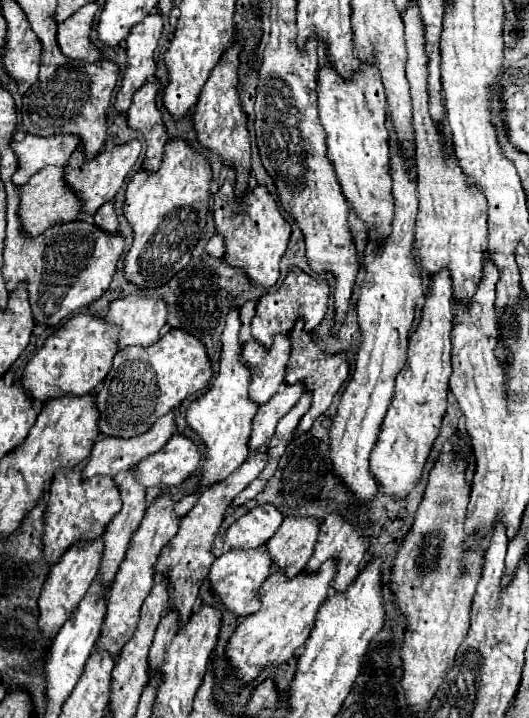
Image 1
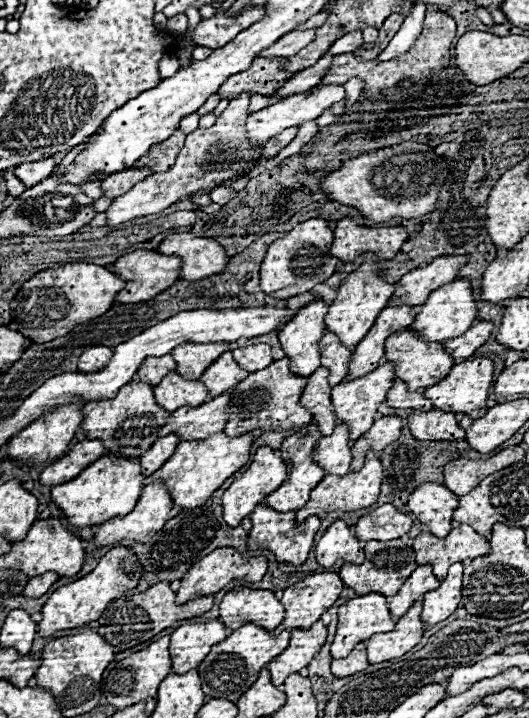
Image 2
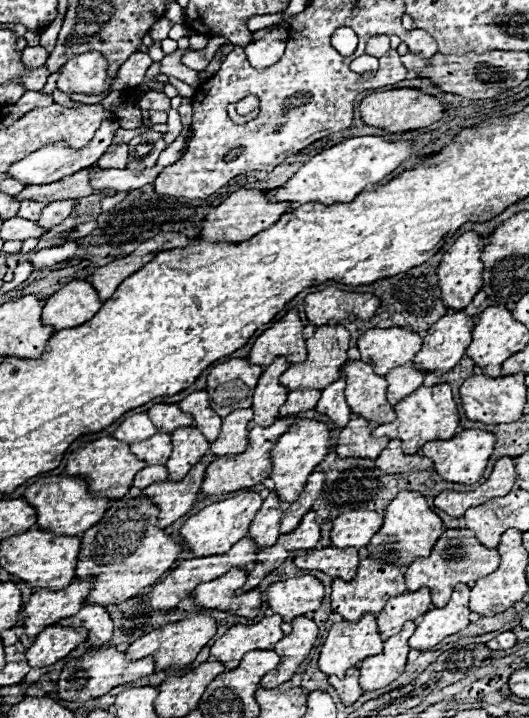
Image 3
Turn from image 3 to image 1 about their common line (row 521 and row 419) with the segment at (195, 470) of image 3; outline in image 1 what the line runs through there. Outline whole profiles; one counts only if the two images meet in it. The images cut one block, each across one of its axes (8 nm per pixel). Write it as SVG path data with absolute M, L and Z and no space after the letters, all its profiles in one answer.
M168 412L166 416L162 416L152 428L150 432L144 432L142 436L134 436L134 438L114 438L114 436L108 436L100 442L94 444L92 448L92 454L90 454L90 460L86 464L86 468L82 470L82 478L90 478L90 476L96 476L96 474L108 474L108 476L116 476L118 472L122 470L130 470L134 468L140 460L144 460L146 456L158 452L162 448L162 444L166 444L166 440L170 440L170 436L176 434L176 414L174 412Z

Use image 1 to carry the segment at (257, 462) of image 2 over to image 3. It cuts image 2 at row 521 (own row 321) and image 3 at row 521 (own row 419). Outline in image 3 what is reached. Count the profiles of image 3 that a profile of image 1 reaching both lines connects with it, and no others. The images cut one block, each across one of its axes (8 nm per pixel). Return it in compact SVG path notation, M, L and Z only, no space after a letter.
M242 490L234 498L226 498L220 502L214 502L206 508L202 508L198 514L190 516L184 526L180 528L182 542L196 554L196 556L214 556L214 554L226 554L240 538L244 538L250 530L250 524L262 506L262 496L258 492Z

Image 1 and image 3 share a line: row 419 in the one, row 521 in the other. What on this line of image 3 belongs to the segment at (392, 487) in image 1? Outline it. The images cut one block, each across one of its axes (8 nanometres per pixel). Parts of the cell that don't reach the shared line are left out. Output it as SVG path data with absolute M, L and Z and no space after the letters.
M398 492L398 496L386 506L384 516L386 516L384 526L378 530L378 534L374 534L374 538L366 548L370 556L398 566L408 566L418 558L430 556L434 544L444 532L444 524L440 516L430 510L426 498L418 492Z

